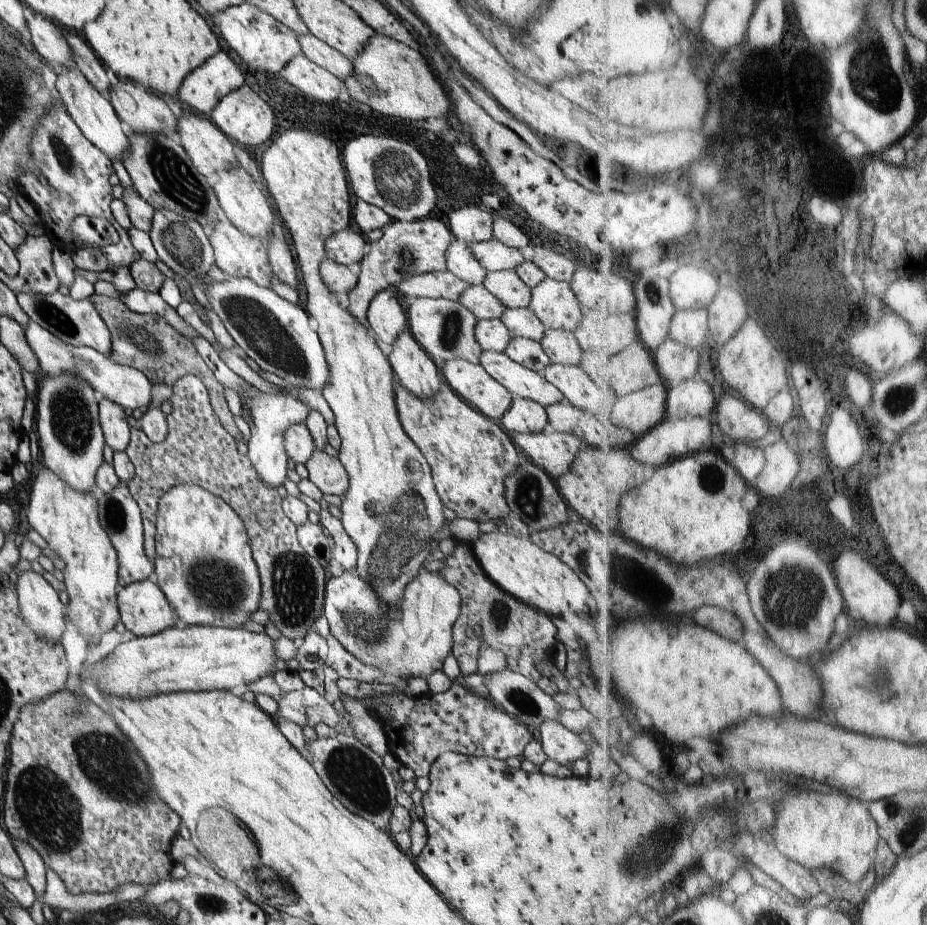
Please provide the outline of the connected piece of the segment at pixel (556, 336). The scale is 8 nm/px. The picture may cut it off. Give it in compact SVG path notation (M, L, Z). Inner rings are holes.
M546 328L540 342L552 363L580 366L583 350L573 331Z

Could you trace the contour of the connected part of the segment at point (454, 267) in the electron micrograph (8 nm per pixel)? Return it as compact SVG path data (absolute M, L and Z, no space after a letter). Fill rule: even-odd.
M453 240L446 248L446 268L454 276L471 285L479 285L487 275L487 270L476 260L466 242Z

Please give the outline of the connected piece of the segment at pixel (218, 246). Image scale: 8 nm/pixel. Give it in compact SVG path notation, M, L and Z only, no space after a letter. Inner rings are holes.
M225 217L215 220L210 230L207 230L207 236L213 248L215 264L222 272L225 272L226 276L248 277L254 279L254 282L257 282L260 286L271 289L273 270L268 258L266 258L267 250L264 250L266 248L264 244L260 244L260 248L258 248L254 242L250 242L248 236L244 236L244 233L242 234L242 231Z

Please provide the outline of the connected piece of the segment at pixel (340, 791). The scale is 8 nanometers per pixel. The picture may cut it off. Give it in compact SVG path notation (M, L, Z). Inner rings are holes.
M350 732L338 733L337 736L329 736L326 739L317 737L305 744L305 750L310 752L310 762L332 796L351 813L371 822L377 829L386 831L390 817L398 806L398 783L382 763L382 757Z

